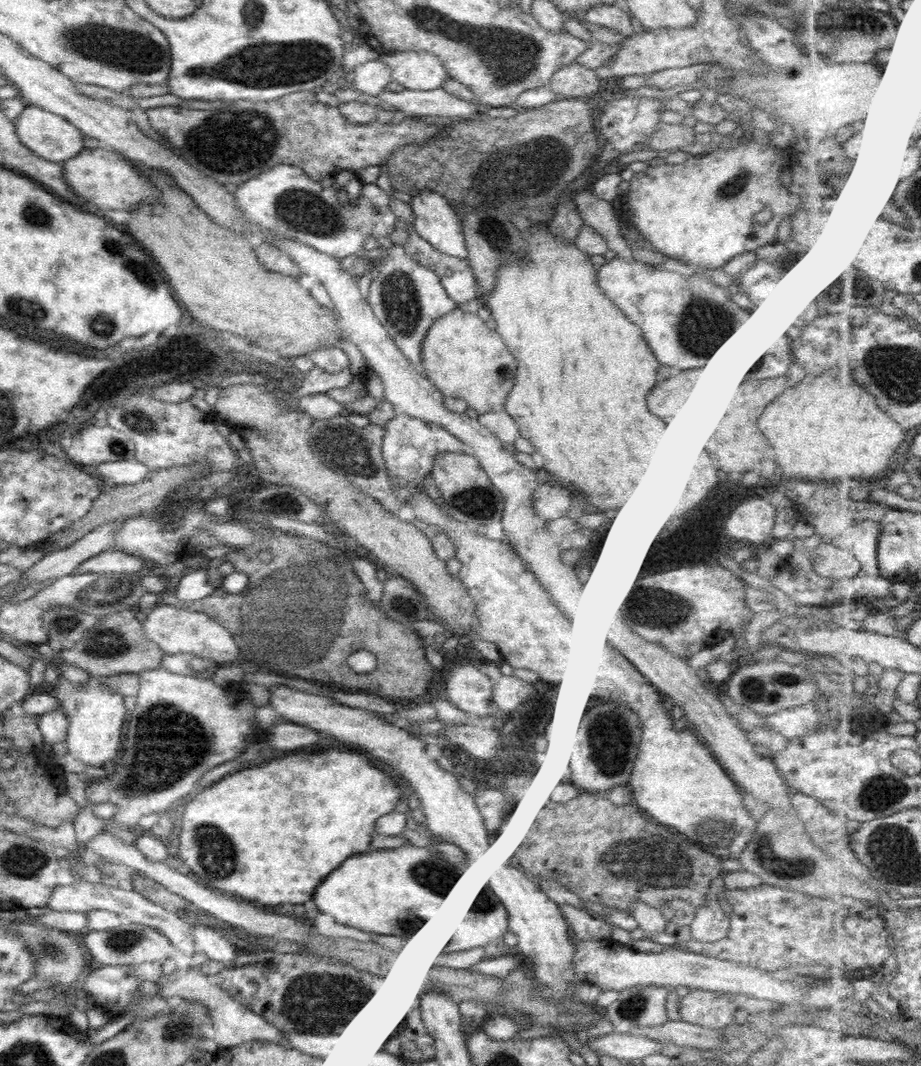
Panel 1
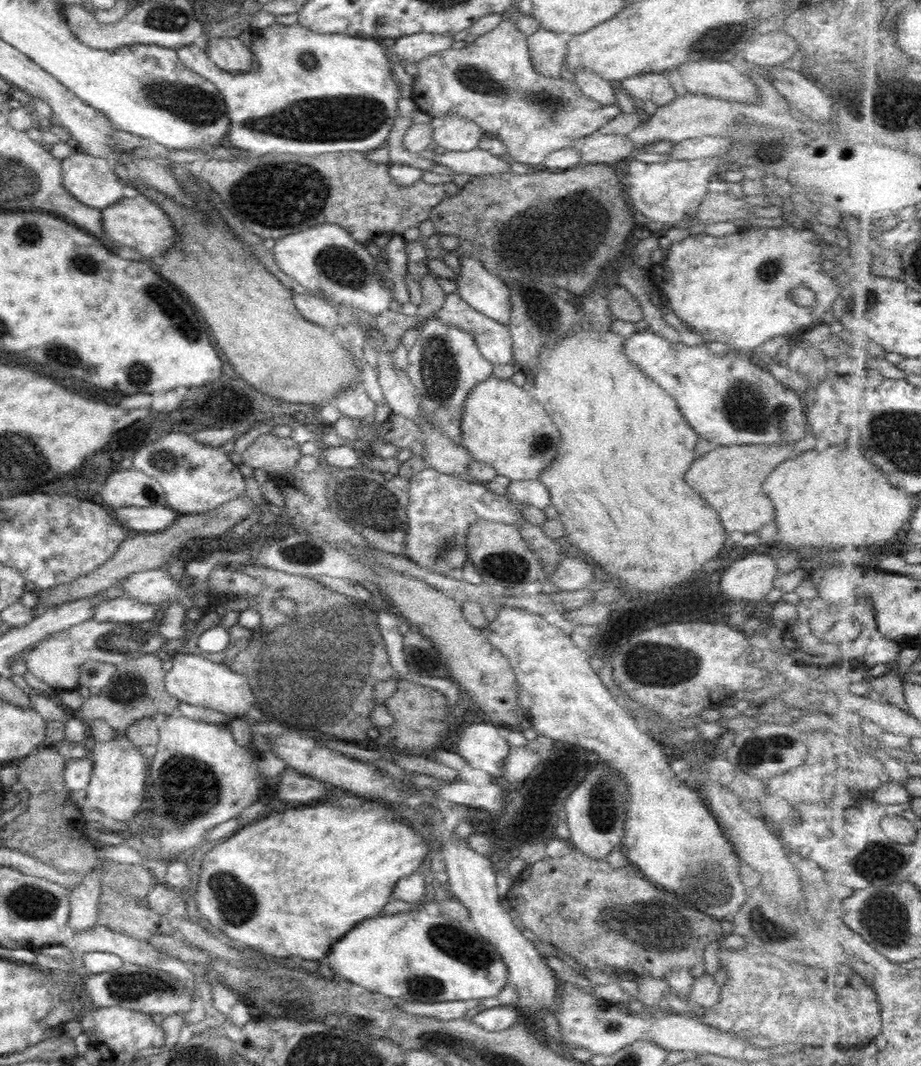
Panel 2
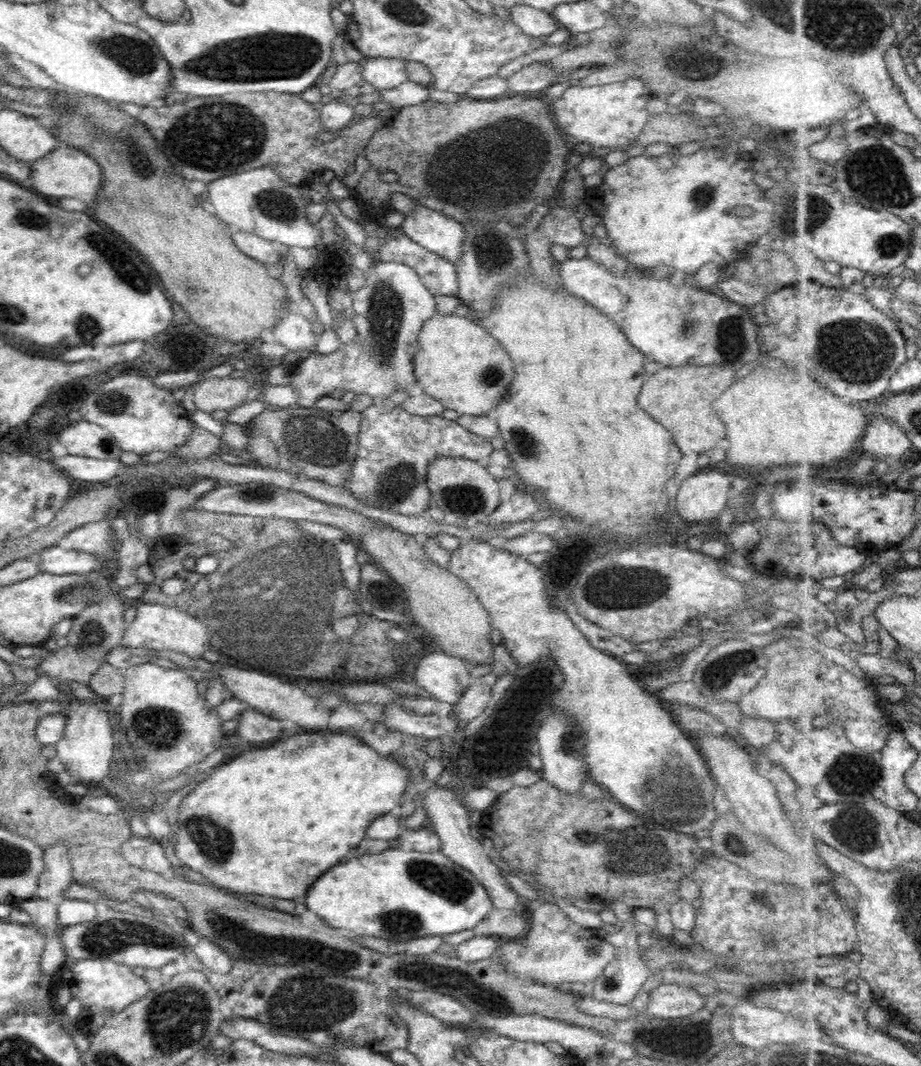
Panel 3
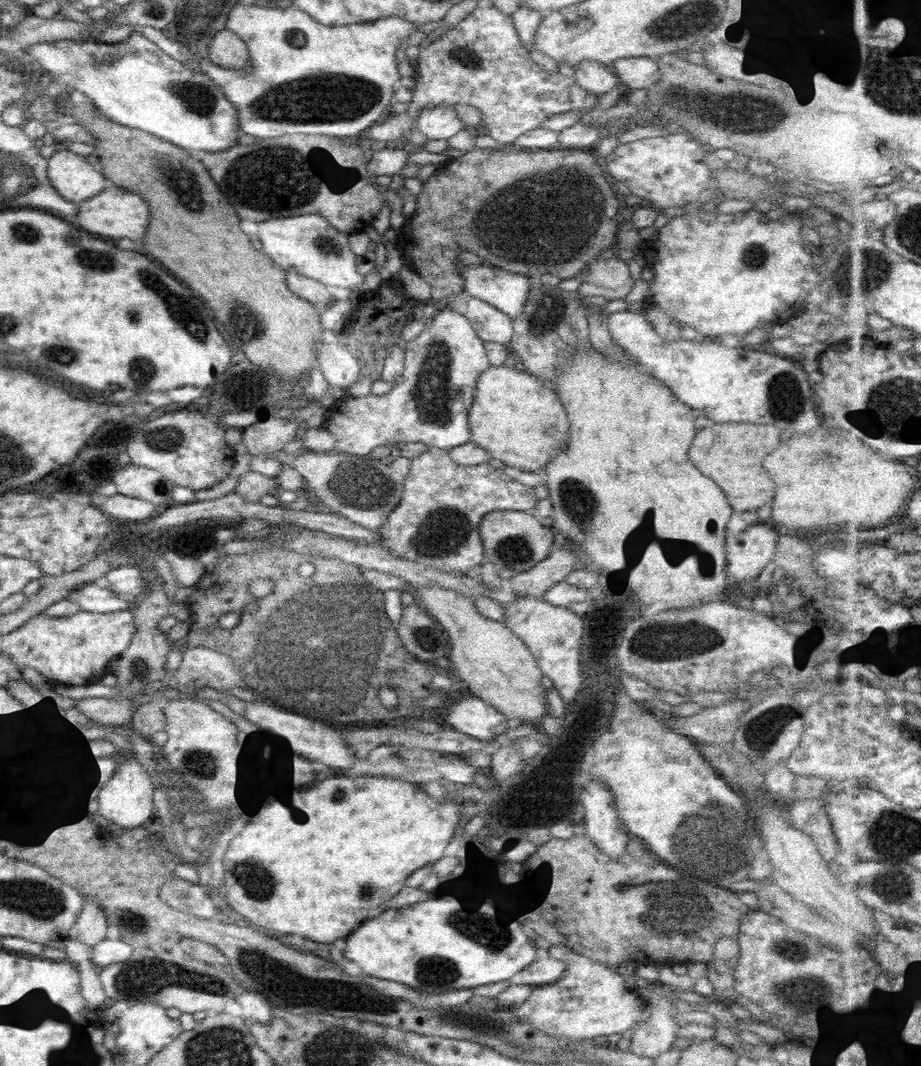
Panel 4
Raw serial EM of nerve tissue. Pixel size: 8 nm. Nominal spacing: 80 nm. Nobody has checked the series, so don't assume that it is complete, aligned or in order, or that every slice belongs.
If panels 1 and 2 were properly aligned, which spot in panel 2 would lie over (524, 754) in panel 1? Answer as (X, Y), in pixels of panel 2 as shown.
(540, 817)

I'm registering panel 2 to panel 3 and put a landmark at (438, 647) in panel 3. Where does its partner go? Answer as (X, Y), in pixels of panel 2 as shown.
(473, 715)

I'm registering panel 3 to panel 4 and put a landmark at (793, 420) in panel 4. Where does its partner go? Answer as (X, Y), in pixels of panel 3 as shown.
(741, 365)

